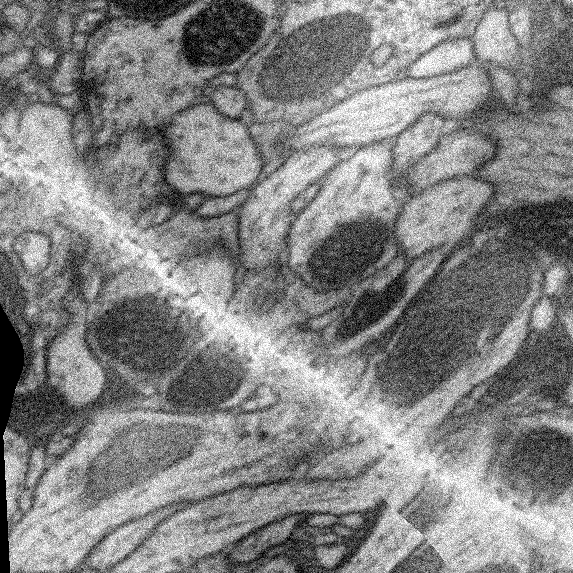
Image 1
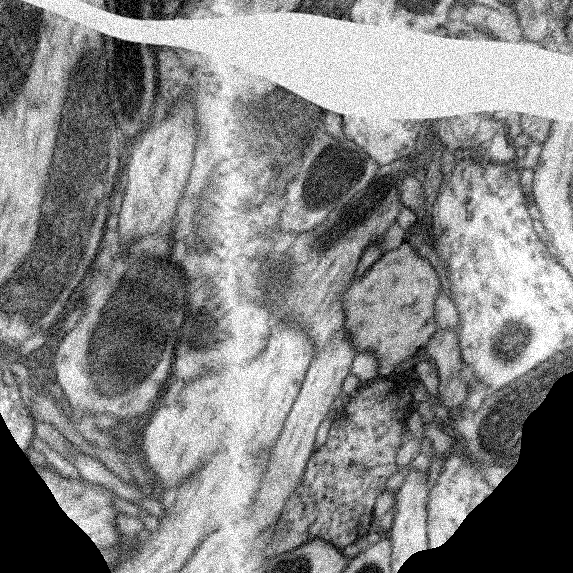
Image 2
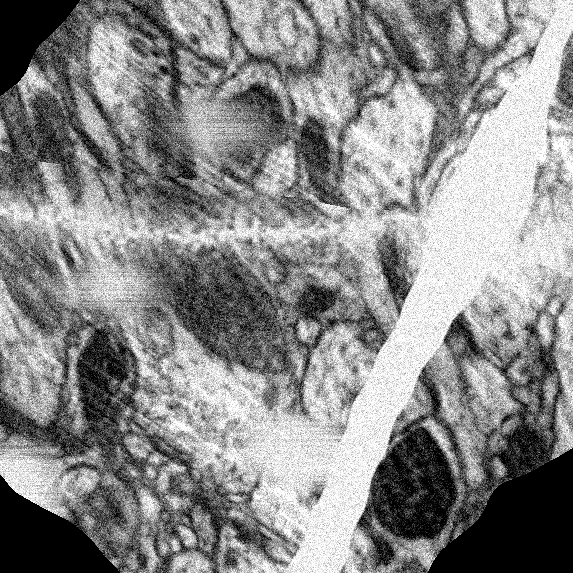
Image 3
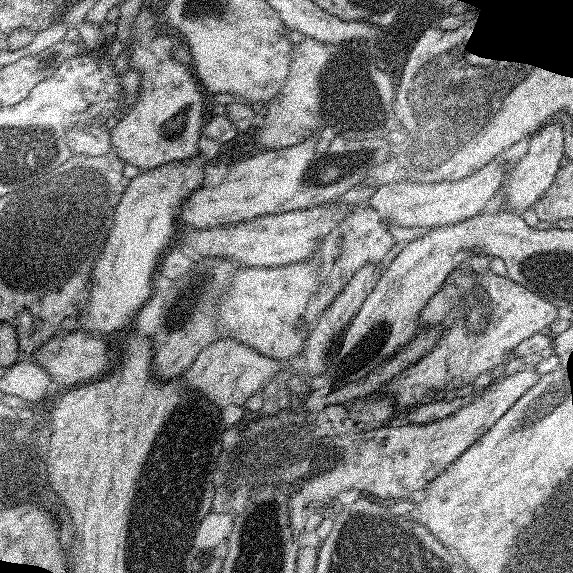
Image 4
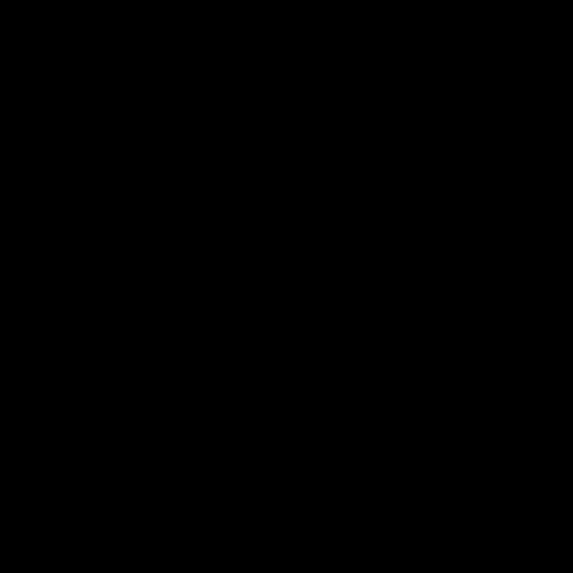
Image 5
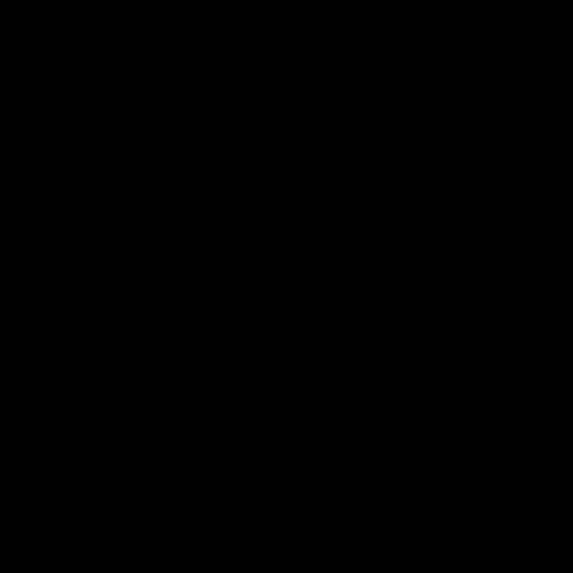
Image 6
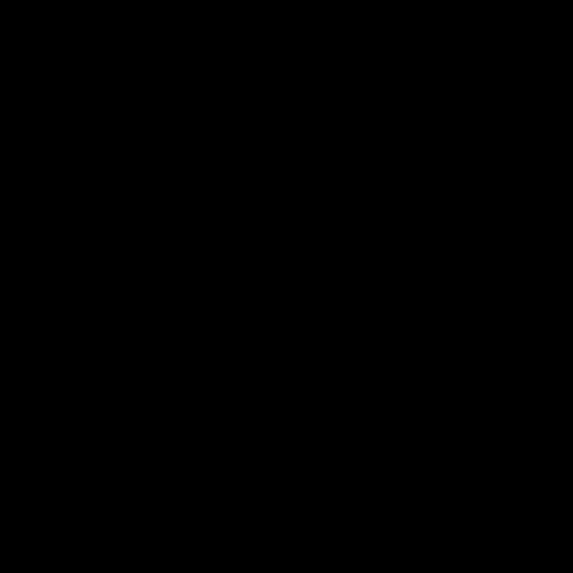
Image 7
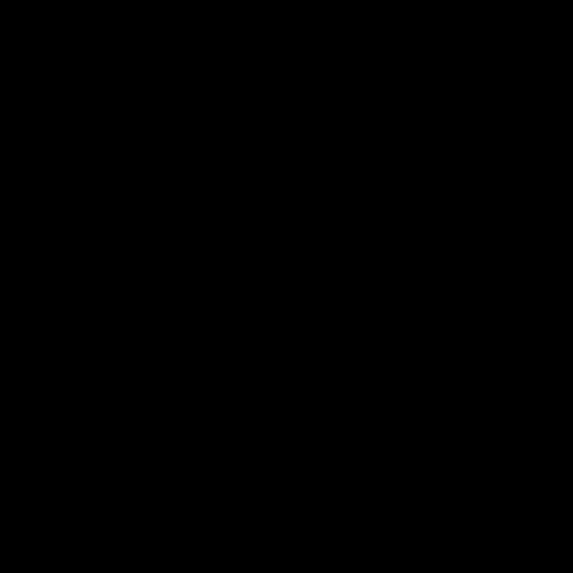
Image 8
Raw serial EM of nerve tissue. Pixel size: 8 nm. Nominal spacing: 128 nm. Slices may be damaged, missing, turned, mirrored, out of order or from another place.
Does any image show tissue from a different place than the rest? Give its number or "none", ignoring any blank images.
none

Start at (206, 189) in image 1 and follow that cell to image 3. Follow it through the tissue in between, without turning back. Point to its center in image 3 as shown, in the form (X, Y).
(383, 155)

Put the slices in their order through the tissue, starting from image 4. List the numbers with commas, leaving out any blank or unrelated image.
4, 1, 2, 3

